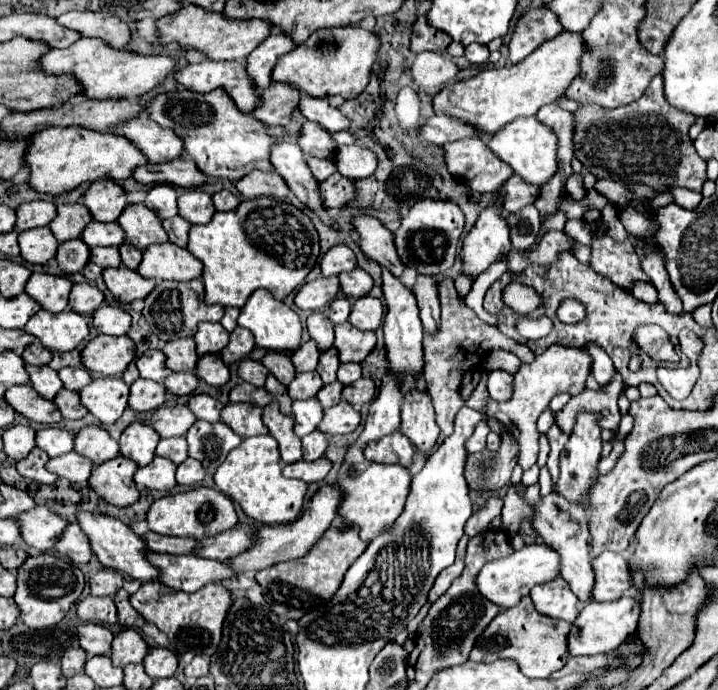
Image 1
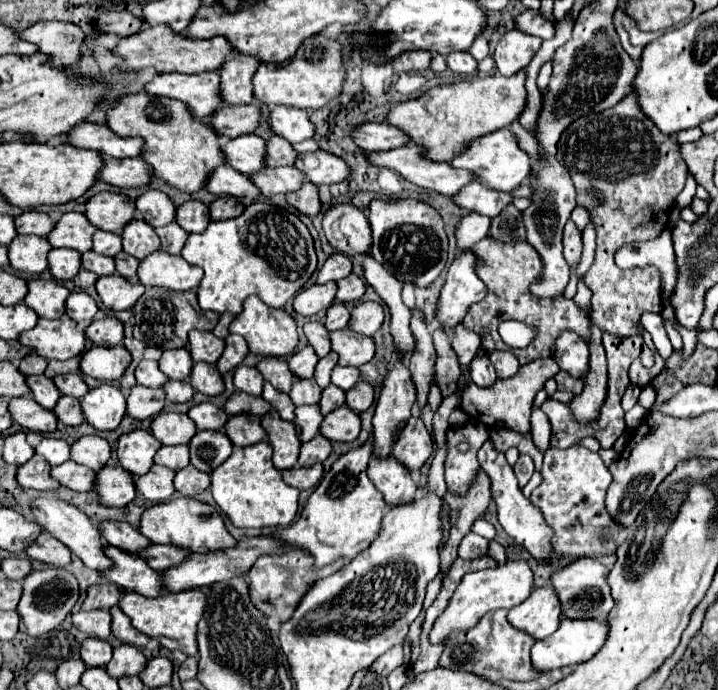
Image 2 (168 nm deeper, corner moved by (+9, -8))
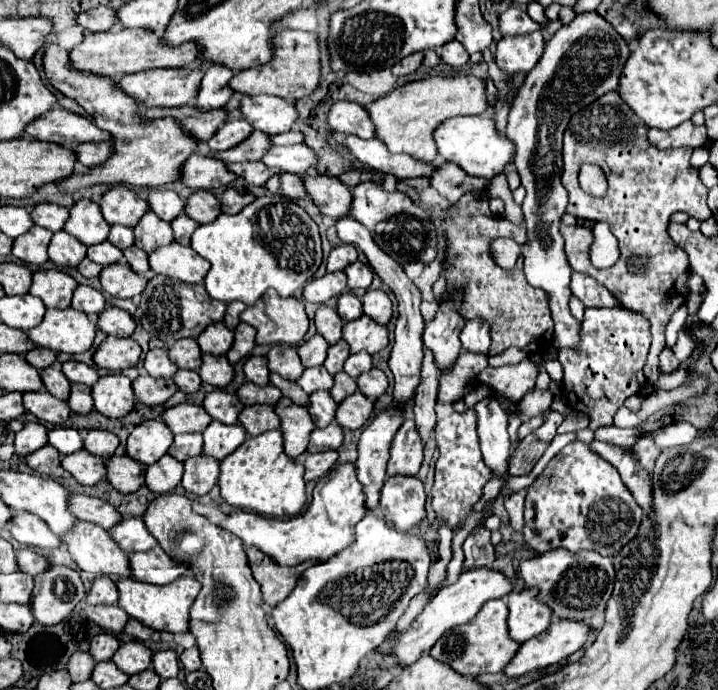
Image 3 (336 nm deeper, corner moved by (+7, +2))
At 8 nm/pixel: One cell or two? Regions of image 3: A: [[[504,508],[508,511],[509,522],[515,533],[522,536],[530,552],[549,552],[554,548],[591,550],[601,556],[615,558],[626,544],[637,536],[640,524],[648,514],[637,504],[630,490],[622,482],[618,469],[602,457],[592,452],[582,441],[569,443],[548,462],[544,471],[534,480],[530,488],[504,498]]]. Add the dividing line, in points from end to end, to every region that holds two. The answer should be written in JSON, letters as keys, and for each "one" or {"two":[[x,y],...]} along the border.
{"A":{"two":[[527,489],[522,509],[524,518],[522,535]]}}

